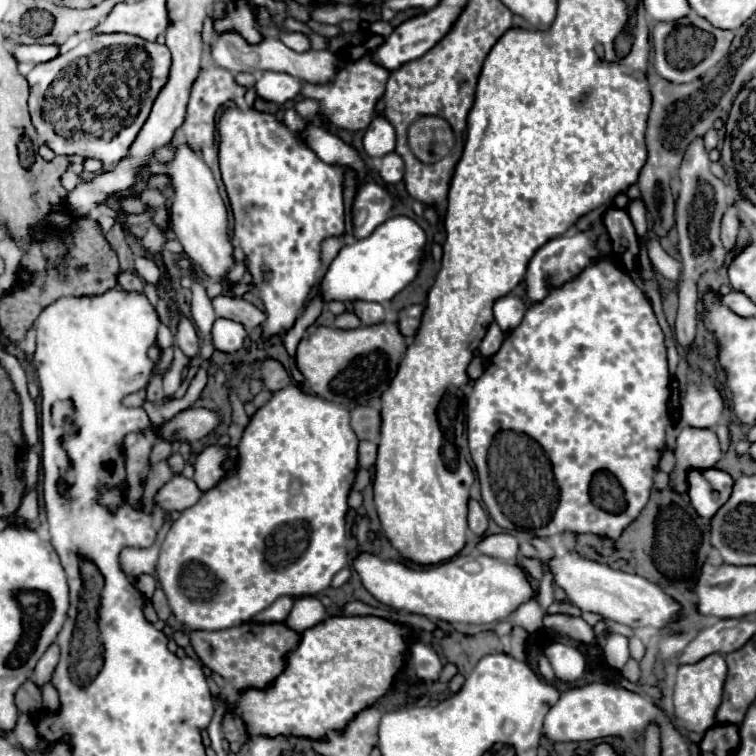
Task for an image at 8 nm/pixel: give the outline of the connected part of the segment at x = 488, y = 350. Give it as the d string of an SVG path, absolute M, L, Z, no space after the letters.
M493 322L493 324L487 328L487 334L485 334L485 338L481 340L481 344L479 344L479 352L489 358L489 356L493 356L499 348L501 348L501 328Z

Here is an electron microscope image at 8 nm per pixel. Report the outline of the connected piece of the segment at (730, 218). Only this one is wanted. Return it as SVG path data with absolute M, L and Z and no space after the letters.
M731 206L723 218L721 224L721 240L727 252L735 252L735 242L737 242L737 230L739 230L739 218L737 218L737 208Z

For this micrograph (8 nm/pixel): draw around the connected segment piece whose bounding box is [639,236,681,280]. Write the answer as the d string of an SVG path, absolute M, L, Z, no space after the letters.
M649 236L647 238L639 238L639 240L645 244L647 254L649 254L651 262L653 262L655 270L661 276L669 278L669 280L679 280L679 276L681 276L681 264L661 248L659 240L657 238L649 238Z

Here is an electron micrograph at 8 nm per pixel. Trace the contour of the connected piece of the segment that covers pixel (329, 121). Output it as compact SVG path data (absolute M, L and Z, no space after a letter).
M369 52L367 56L341 66L339 72L335 74L335 80L331 80L331 84L303 82L301 96L319 100L319 120L323 122L323 126L329 132L333 132L333 134L337 134L337 130L357 132L357 130L365 130L371 124L371 120L375 118L375 104L385 94L385 84L387 84L389 74L391 72L387 68L381 68L379 64L375 64L375 60Z

